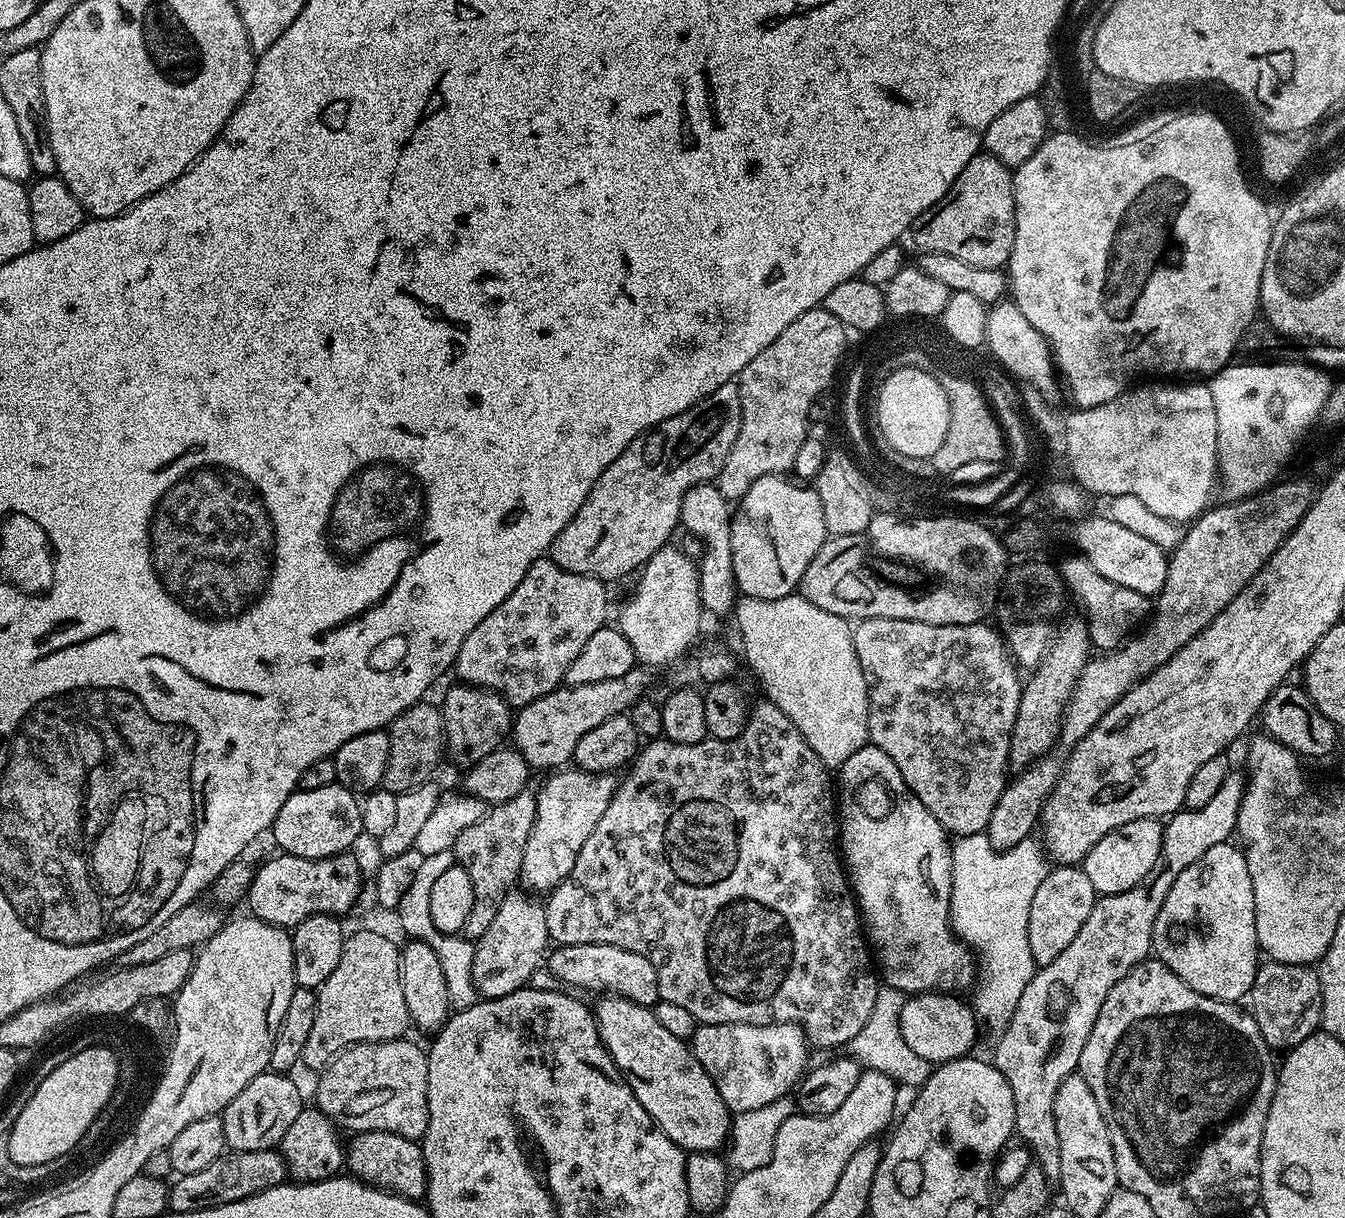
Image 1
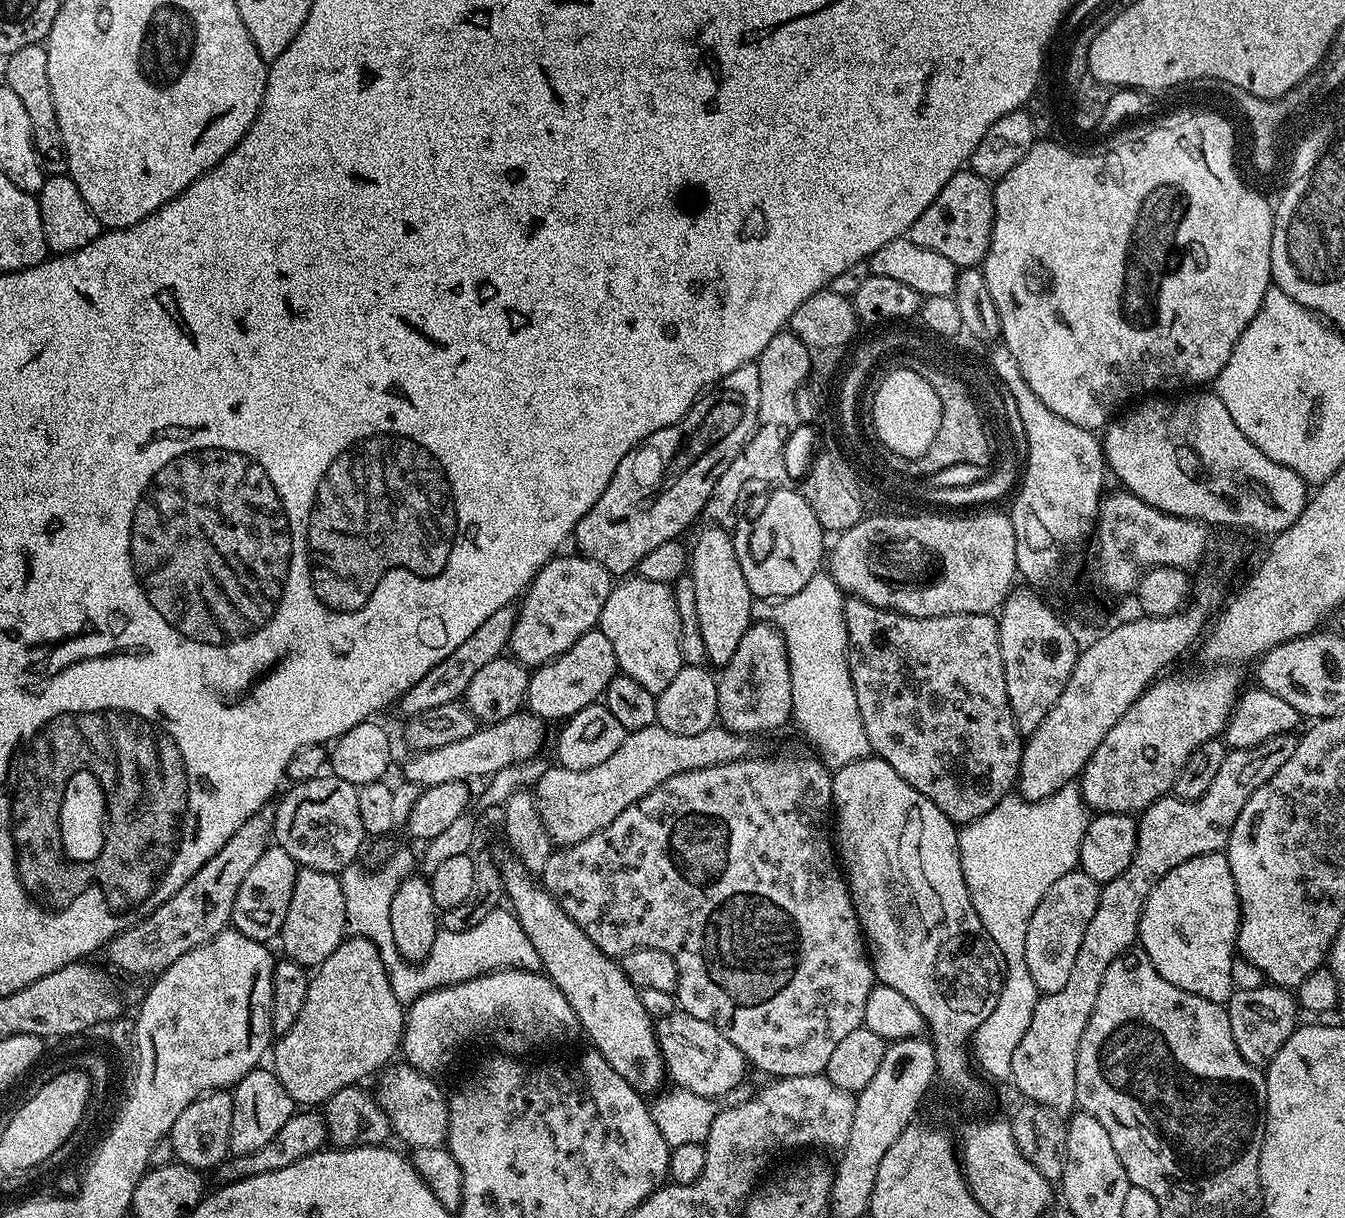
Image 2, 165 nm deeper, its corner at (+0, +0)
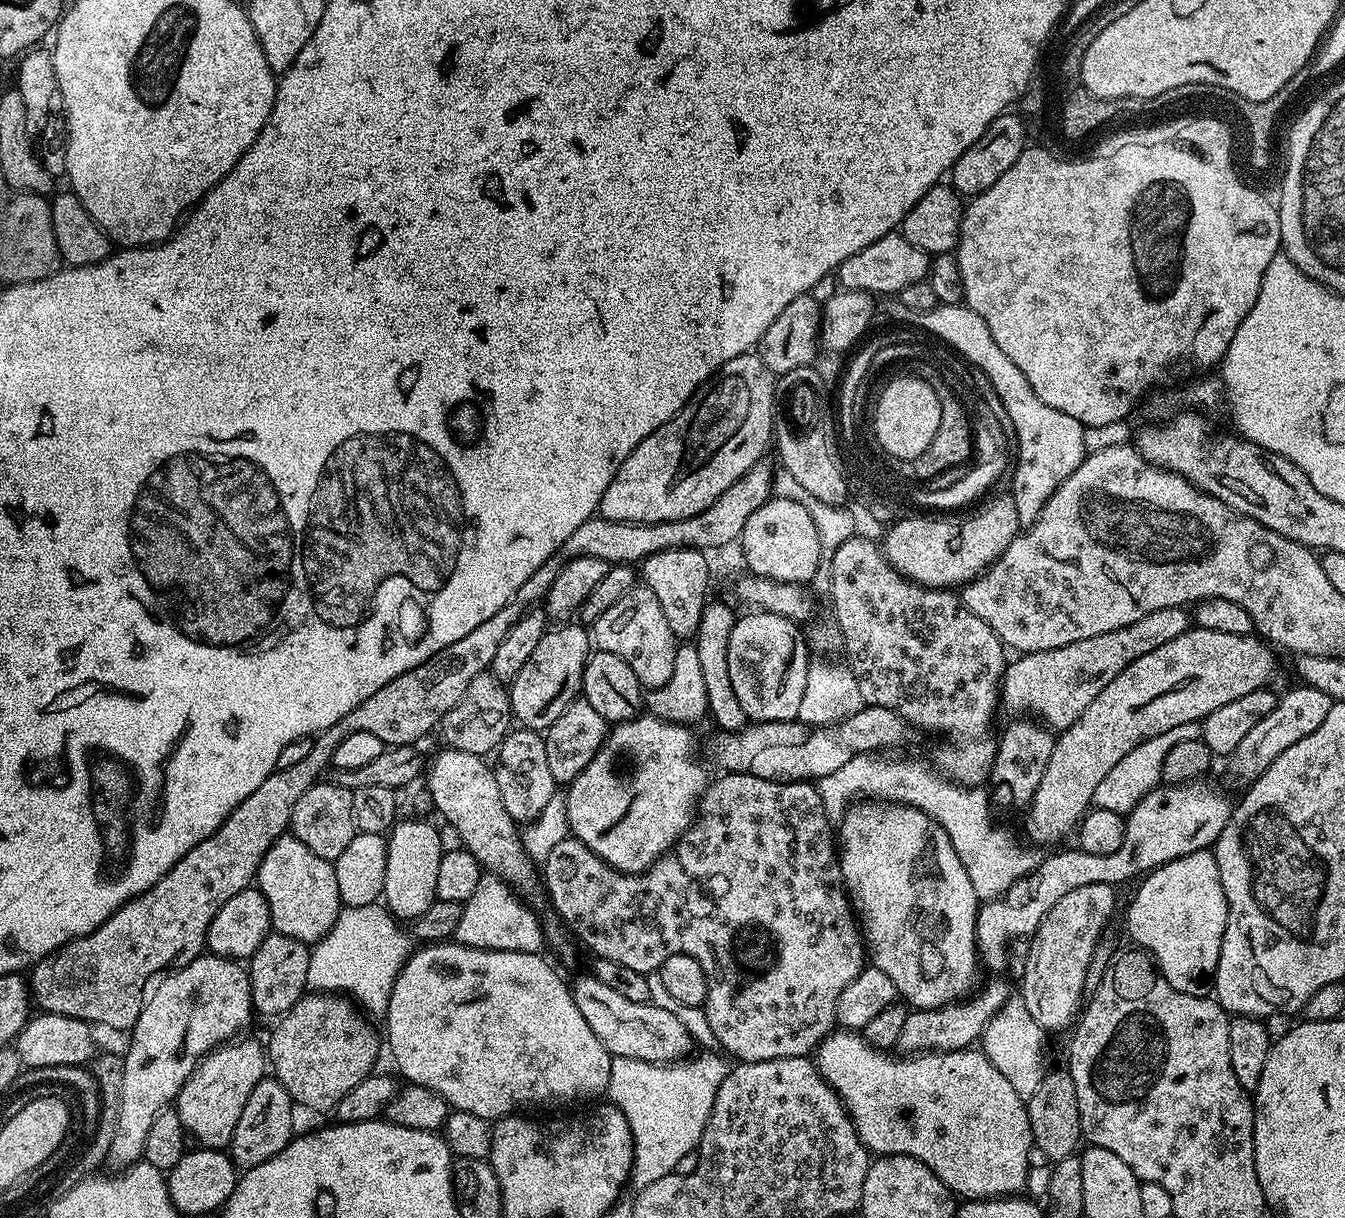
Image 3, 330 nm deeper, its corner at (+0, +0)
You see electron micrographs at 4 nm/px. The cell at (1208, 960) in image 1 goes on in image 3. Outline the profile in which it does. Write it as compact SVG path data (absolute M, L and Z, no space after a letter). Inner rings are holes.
M1215 851L1191 852L1177 860L1154 868L1139 881L1140 889L1128 904L1128 932L1139 947L1152 957L1160 973L1182 994L1205 995L1213 983L1218 954L1222 950L1222 934L1228 921L1228 903L1222 890L1222 878L1218 874Z

